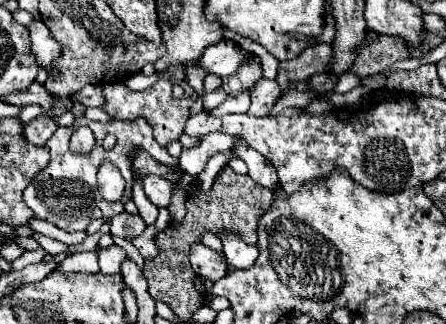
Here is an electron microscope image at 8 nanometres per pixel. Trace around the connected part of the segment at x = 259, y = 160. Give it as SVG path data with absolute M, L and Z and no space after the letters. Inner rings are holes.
M239 138L239 144L237 144L237 146L239 146L239 148L237 148L237 156L247 162L247 166L249 166L249 176L251 176L257 184L261 184L261 186L265 186L265 188L269 188L269 190L275 190L277 184L279 184L275 168L273 168L271 164L267 164L267 160L263 160L263 156L261 156L259 152L255 152L255 148L247 146L243 138Z

